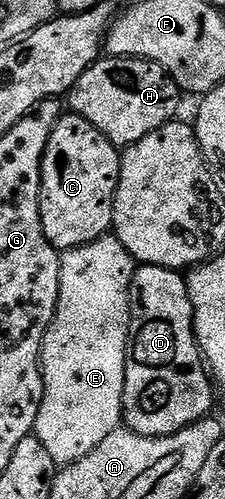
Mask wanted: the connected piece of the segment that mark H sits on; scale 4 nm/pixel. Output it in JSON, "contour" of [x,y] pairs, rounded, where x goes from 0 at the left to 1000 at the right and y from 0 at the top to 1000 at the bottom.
{"contour":[[[573,112],[449,116],[387,136],[329,164],[293,194],[324,226],[418,253],[520,299],[547,301],[649,277],[720,251],[787,238],[809,186],[711,128],[662,120],[600,120]]]}

